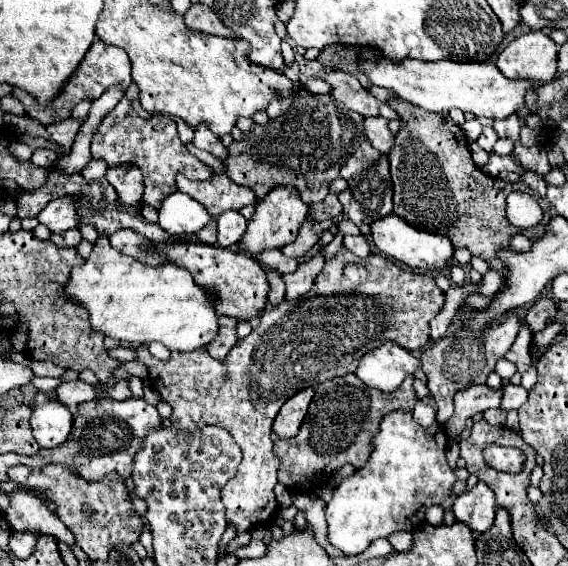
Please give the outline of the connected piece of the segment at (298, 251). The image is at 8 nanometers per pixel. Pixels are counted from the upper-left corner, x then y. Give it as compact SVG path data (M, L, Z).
M341 213L336 218L324 220L318 222L318 224L310 224L310 222L304 222L300 232L298 232L298 238L288 244L286 248L282 248L282 252L288 256L288 258L302 258L318 240L320 240L320 232L322 230L328 230L343 220L347 220L345 214Z

